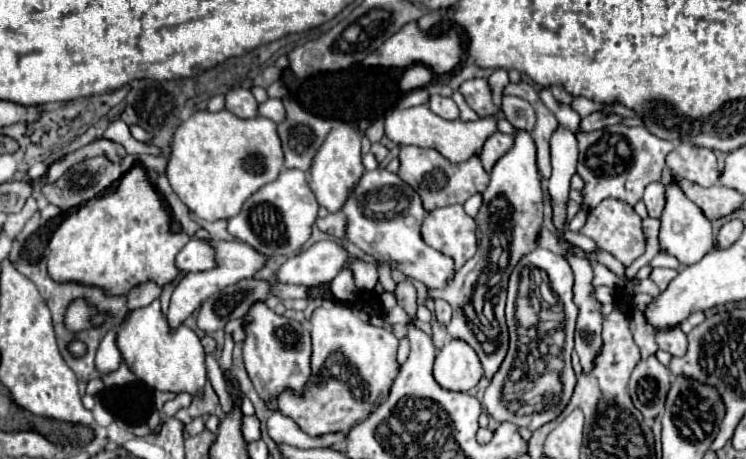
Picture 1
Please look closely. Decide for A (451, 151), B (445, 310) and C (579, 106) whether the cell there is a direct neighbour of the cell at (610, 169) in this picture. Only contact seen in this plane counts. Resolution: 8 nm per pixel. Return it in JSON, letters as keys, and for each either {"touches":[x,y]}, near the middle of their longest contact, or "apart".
{"A":"apart","B":"apart","C":{"touches":[575,111]}}

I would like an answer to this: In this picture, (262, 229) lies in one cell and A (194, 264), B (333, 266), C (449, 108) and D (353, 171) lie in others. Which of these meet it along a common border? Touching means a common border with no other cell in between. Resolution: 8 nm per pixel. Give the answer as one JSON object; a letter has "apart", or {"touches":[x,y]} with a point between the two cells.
{"A":"apart","B":{"touches":[295,254]},"C":"apart","D":{"touches":[310,190]}}

